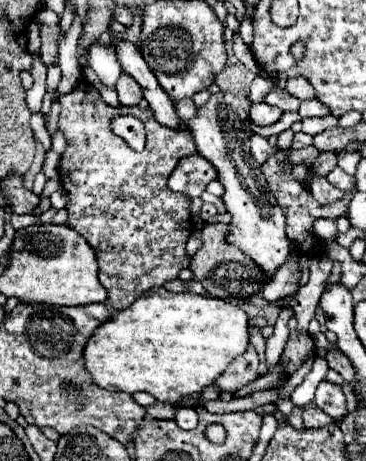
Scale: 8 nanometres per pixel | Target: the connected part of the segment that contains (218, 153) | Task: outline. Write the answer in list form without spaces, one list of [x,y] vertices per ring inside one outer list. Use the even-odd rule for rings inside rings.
[[[214,94],[210,100],[198,108],[198,114],[186,124],[198,148],[198,154],[212,162],[218,172],[218,180],[224,184],[226,192],[222,196],[226,210],[232,214],[232,230],[226,238],[230,244],[236,244],[242,252],[246,252],[268,276],[272,276],[288,256],[290,240],[284,232],[284,214],[272,194],[260,166],[254,162],[250,154],[250,124],[248,114],[240,106],[240,100],[234,94]]]

